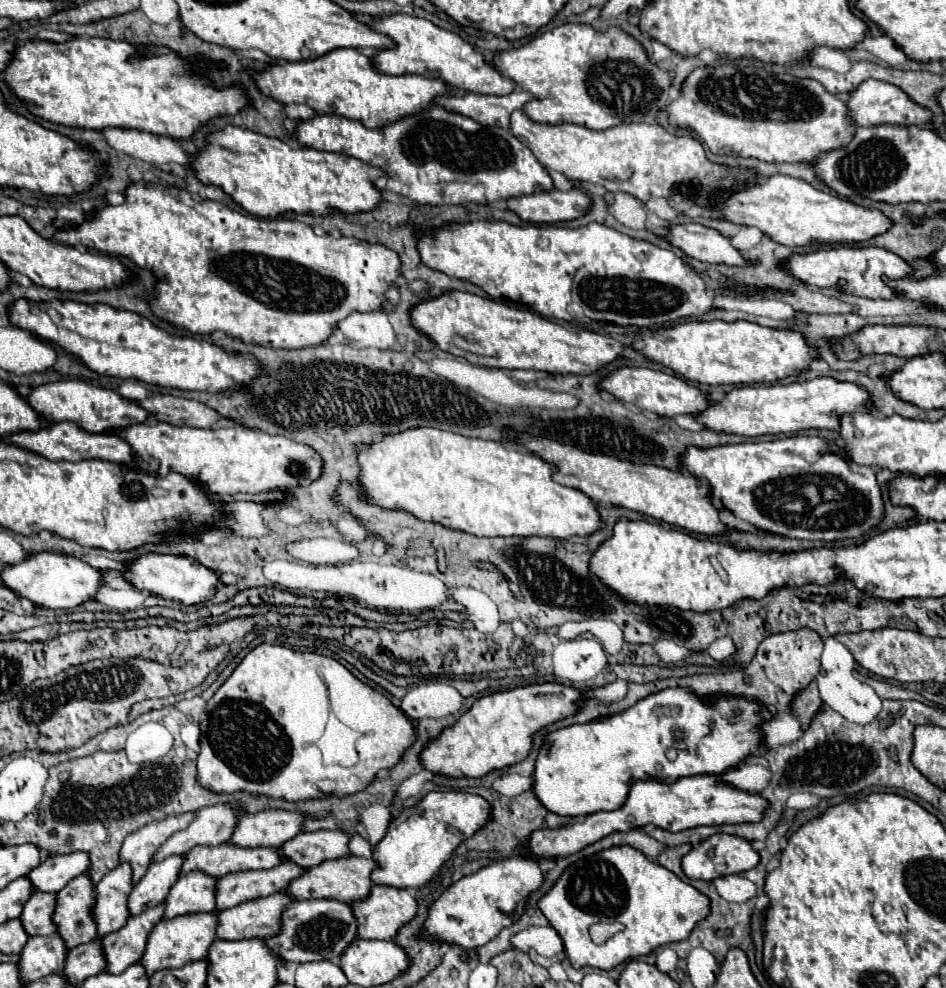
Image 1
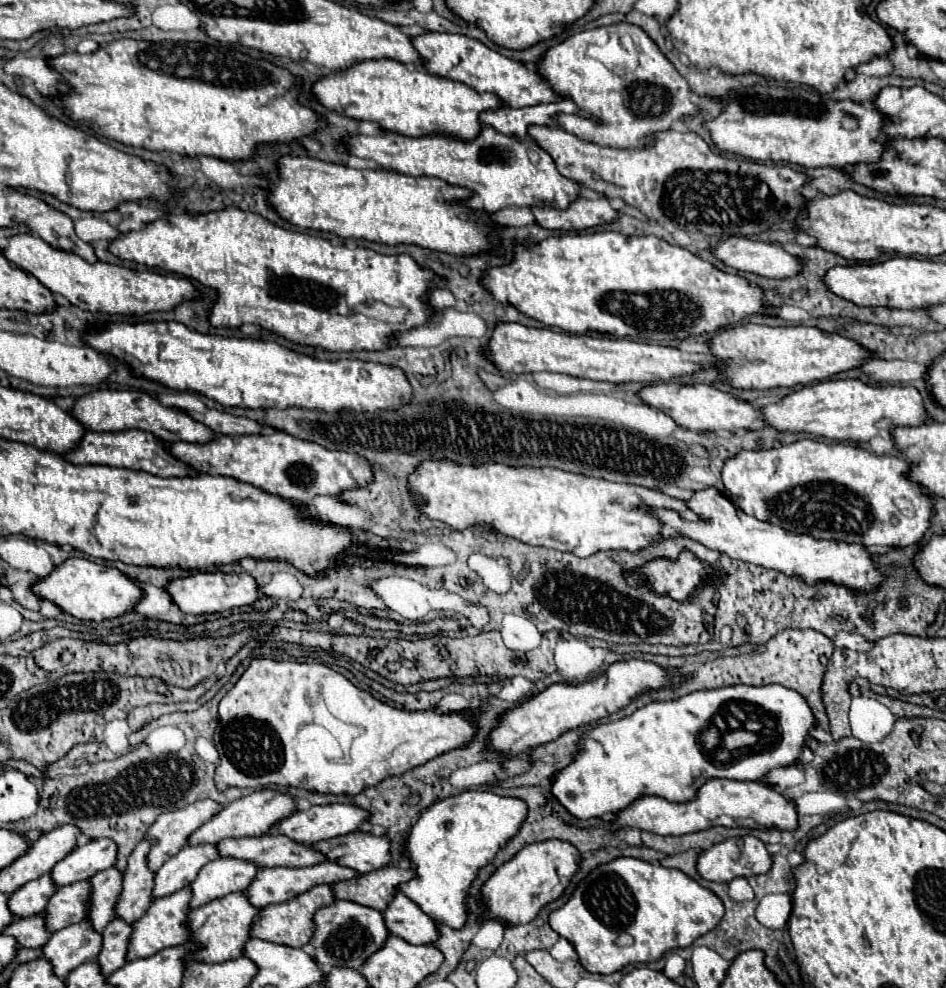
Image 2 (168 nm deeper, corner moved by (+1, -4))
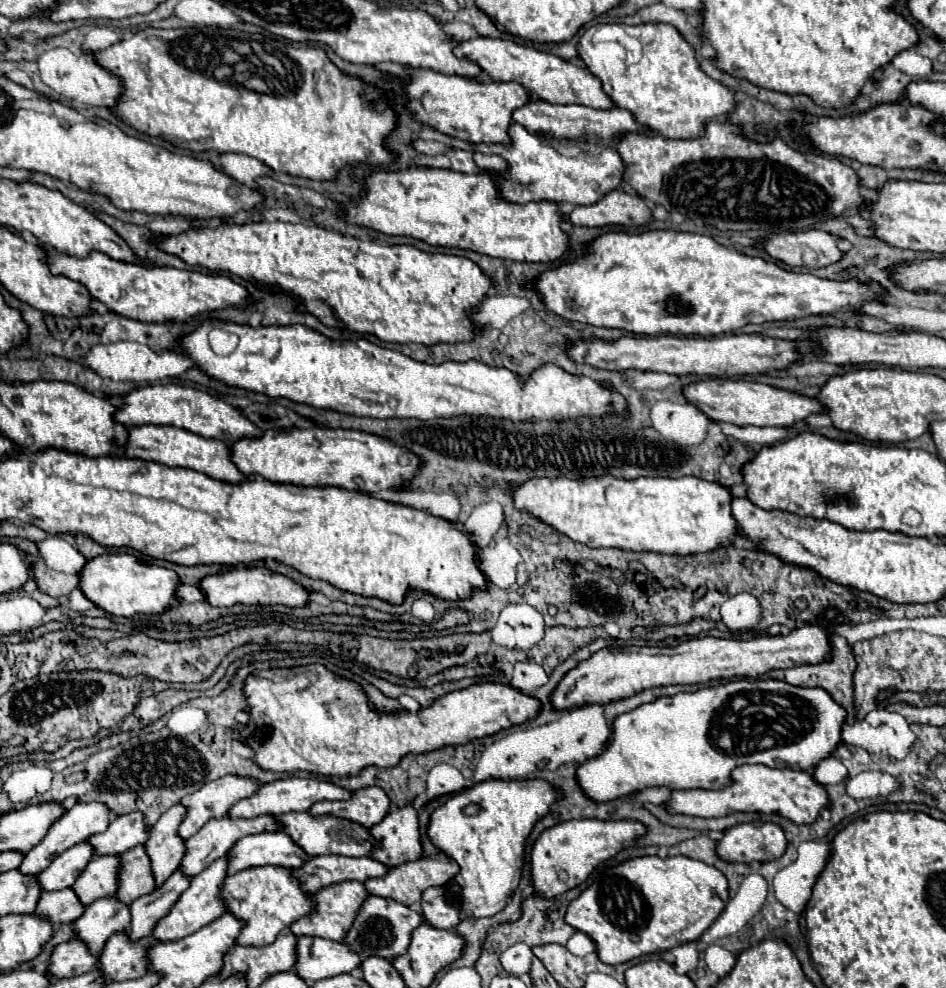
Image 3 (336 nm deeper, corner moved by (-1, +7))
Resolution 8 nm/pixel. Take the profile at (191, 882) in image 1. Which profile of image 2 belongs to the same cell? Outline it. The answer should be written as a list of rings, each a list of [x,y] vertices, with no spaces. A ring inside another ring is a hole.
[[[216,858],[208,862],[190,884],[190,908],[198,908],[232,892],[242,892],[246,884],[250,884],[250,880],[254,878],[256,870],[258,866],[246,860]]]

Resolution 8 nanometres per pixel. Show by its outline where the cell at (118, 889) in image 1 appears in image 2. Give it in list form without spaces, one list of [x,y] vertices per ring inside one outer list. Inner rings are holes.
[[[142,840],[134,852],[128,856],[128,866],[122,880],[122,892],[116,902],[116,918],[132,924],[150,906],[150,888],[154,886],[154,872],[146,868],[146,852],[150,848],[148,840]]]

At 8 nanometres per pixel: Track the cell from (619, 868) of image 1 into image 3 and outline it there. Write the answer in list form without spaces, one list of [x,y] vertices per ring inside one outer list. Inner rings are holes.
[[[636,857],[636,859],[630,859],[630,861],[624,861],[616,867],[606,867],[604,875],[594,879],[594,883],[580,893],[578,899],[574,899],[570,905],[568,905],[568,911],[566,911],[566,921],[568,925],[572,925],[574,929],[590,935],[594,941],[596,941],[596,947],[598,947],[598,957],[608,963],[608,965],[618,965],[618,963],[628,963],[632,959],[638,959],[642,955],[652,955],[652,953],[660,953],[660,951],[668,951],[680,943],[688,943],[688,941],[696,941],[700,939],[700,935],[718,919],[718,915],[724,911],[726,903],[728,903],[728,881],[726,877],[712,865],[706,865],[702,861],[696,861],[696,859],[690,859],[690,857],[666,857],[666,859],[660,859],[660,857]]]

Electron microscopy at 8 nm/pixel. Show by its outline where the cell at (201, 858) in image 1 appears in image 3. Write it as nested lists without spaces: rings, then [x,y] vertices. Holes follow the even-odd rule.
[[[310,811],[284,813],[282,817],[284,817],[284,833],[288,833],[296,841],[296,845],[300,845],[306,853],[312,853],[314,857],[326,853],[336,853],[346,857],[366,857],[372,855],[374,851],[374,837],[370,835],[370,829],[354,821],[340,819],[334,815],[312,815]]]

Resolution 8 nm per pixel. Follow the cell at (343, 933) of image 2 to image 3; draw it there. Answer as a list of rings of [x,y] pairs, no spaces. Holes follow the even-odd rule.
[[[370,895],[368,901],[364,901],[364,905],[360,907],[360,913],[354,921],[354,927],[344,937],[344,943],[352,945],[352,949],[356,949],[356,953],[360,953],[362,959],[368,959],[374,955],[394,959],[394,957],[400,957],[408,951],[412,931],[416,927],[420,927],[422,923],[424,923],[424,915],[420,911],[414,911],[398,901],[392,901],[392,899]]]

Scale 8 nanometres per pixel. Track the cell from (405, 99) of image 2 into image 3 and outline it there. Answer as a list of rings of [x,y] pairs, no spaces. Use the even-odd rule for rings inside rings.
[[[416,69],[404,79],[408,81],[408,107],[416,113],[418,121],[444,135],[466,139],[470,143],[510,145],[508,127],[512,123],[512,113],[532,99],[520,83],[478,83],[430,69]]]

